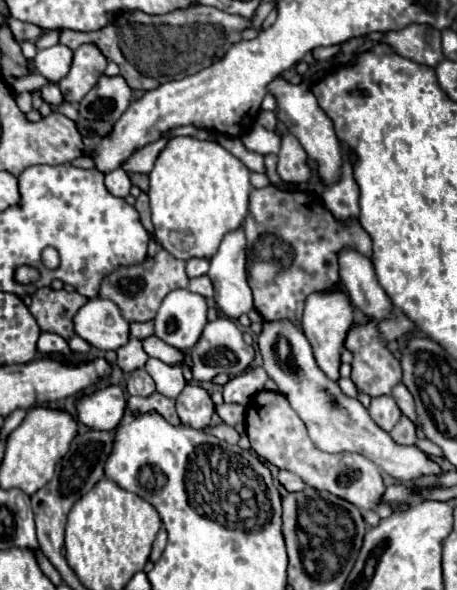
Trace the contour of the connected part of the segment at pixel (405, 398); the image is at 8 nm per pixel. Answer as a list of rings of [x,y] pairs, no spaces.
[[[399,384],[399,386],[393,388],[393,398],[395,398],[397,406],[401,408],[401,412],[403,412],[417,428],[421,428],[421,424],[417,422],[417,412],[415,412],[415,402],[413,402],[411,392],[409,392],[403,384]]]

